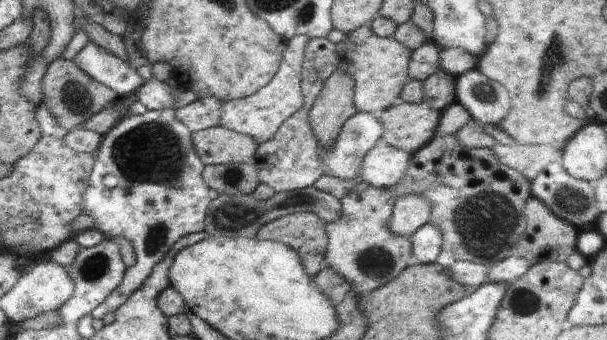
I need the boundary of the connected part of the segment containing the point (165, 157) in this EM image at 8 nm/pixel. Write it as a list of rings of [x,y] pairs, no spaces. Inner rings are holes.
[[[163,108],[147,110],[143,115],[126,115],[102,136],[94,153],[89,186],[81,196],[83,214],[94,219],[93,229],[99,230],[105,238],[129,240],[136,262],[126,268],[121,284],[91,312],[93,319],[115,313],[125,304],[177,240],[205,230],[207,206],[217,194],[203,181],[205,165],[193,148],[191,134],[193,132],[177,120],[174,108]]]

